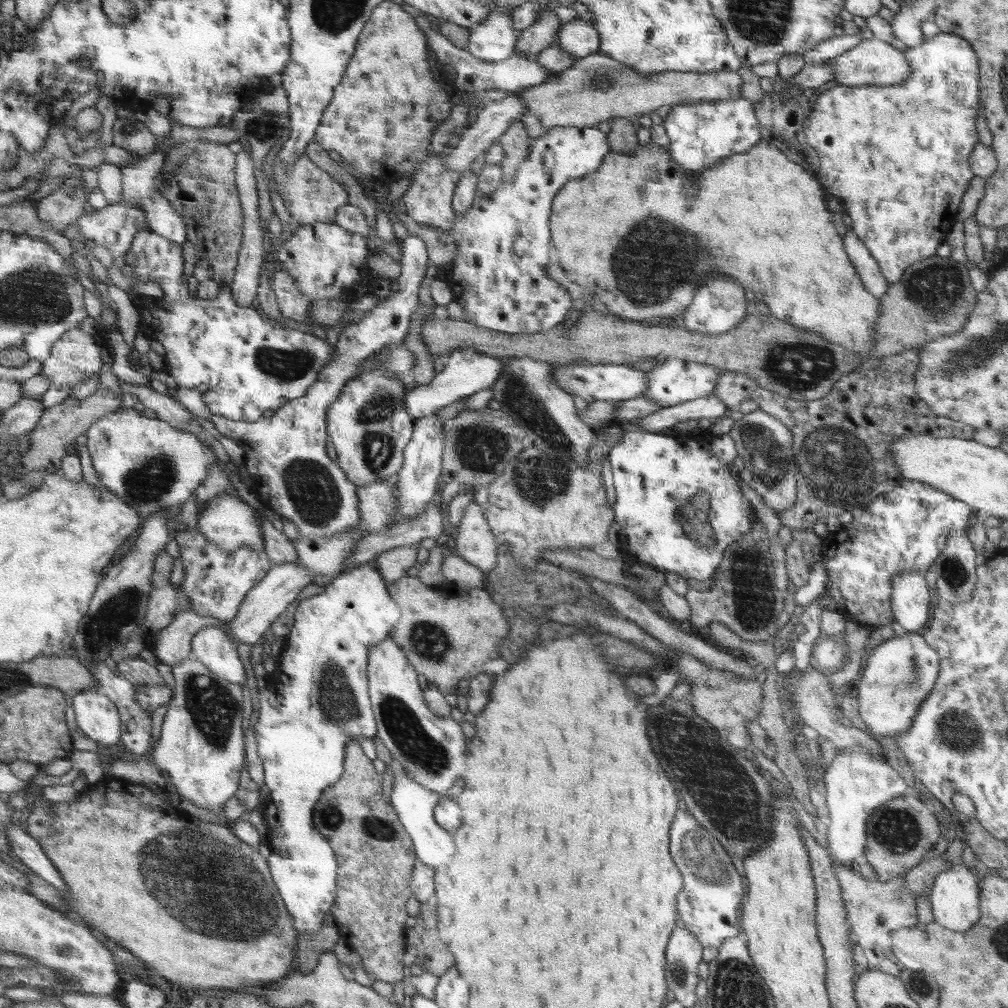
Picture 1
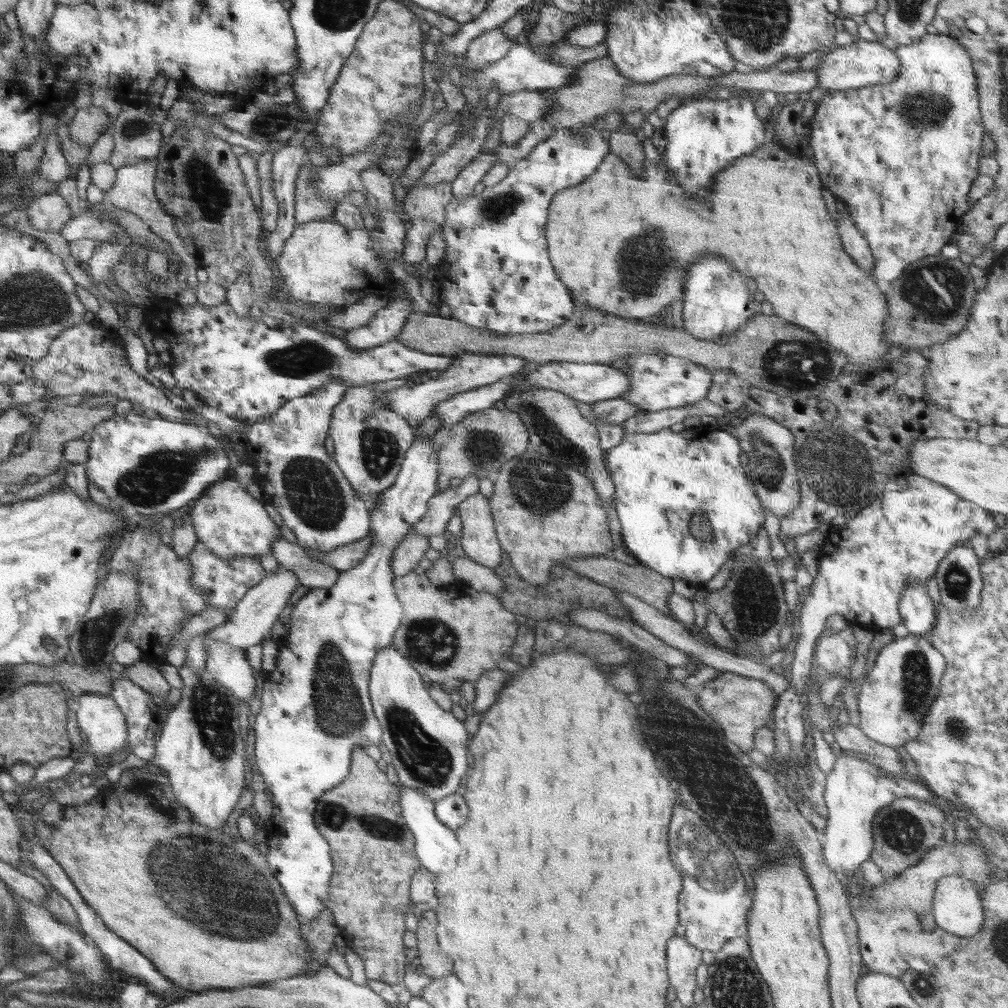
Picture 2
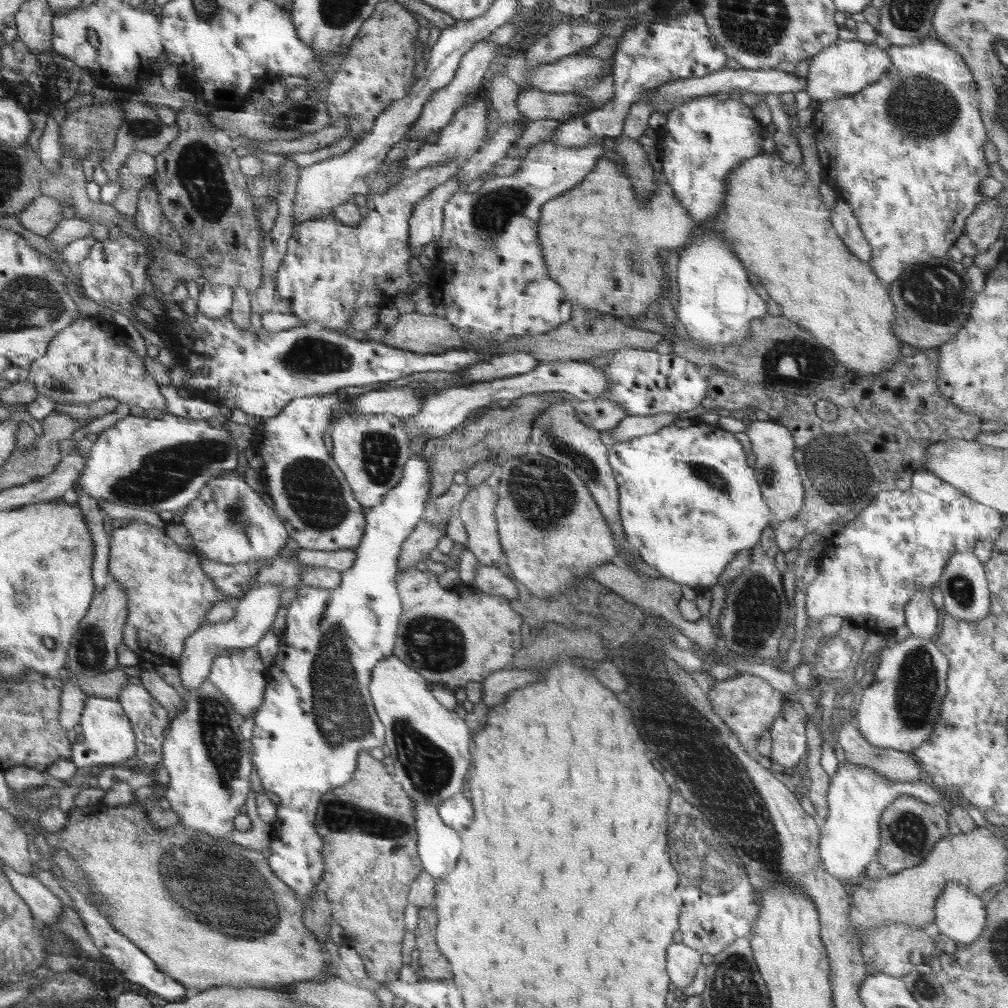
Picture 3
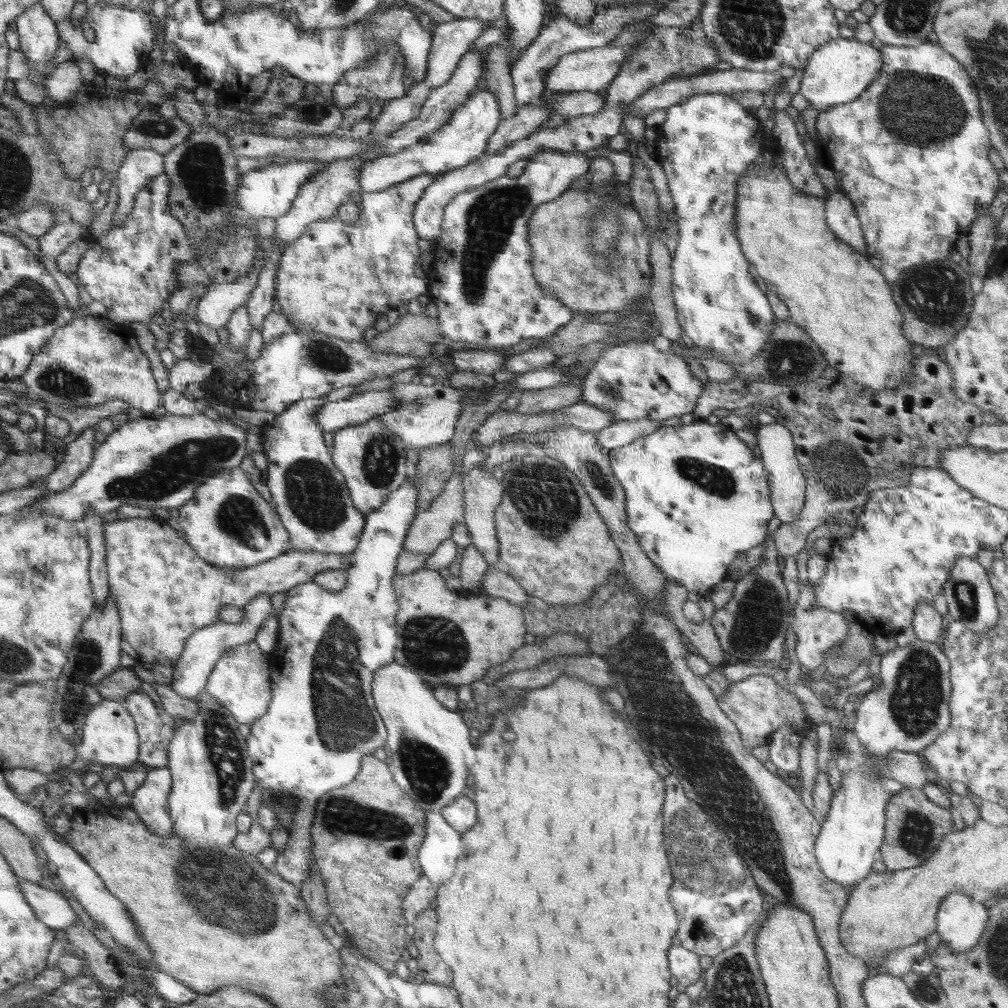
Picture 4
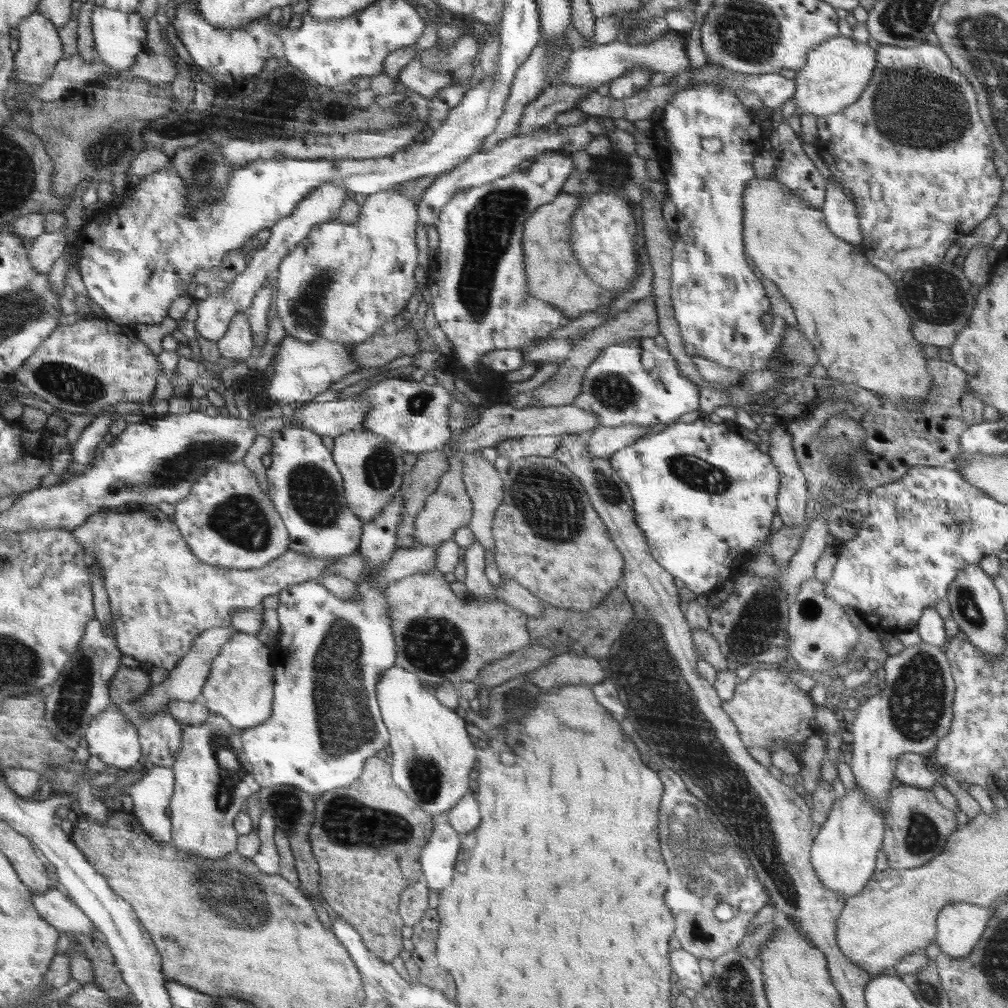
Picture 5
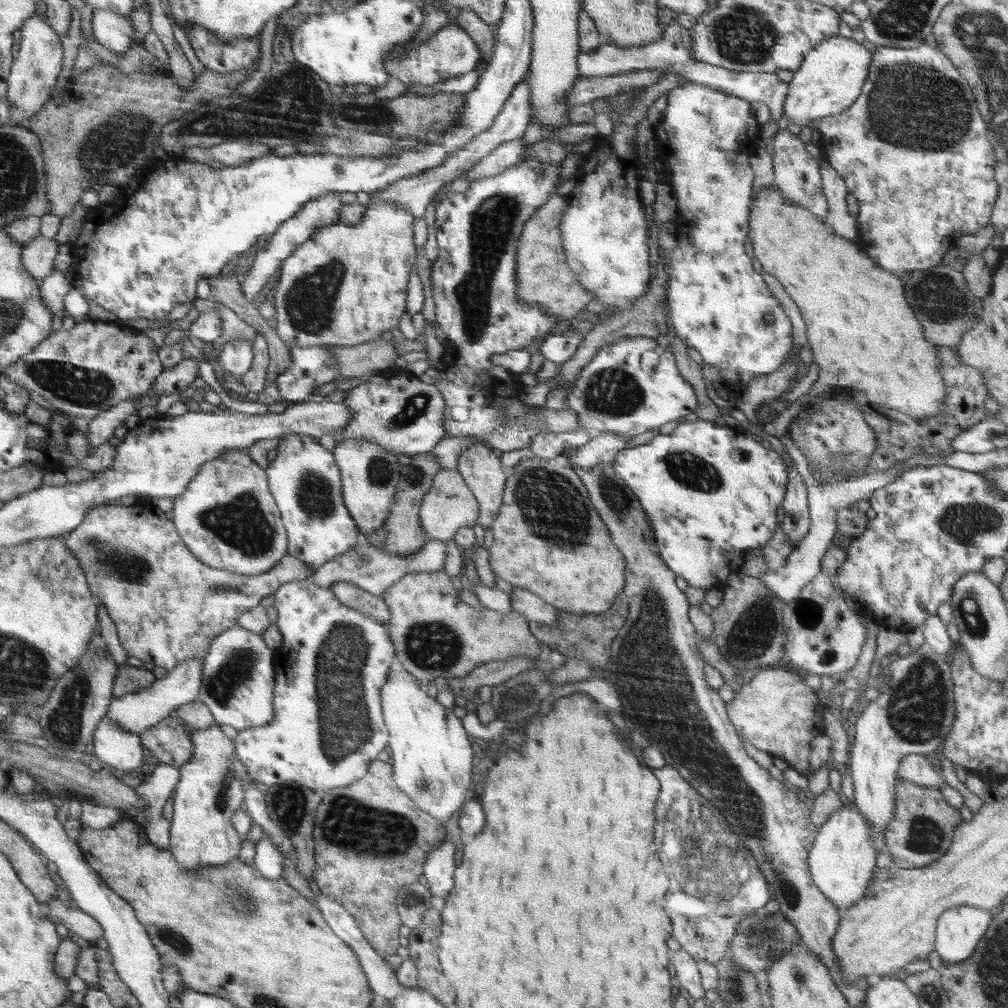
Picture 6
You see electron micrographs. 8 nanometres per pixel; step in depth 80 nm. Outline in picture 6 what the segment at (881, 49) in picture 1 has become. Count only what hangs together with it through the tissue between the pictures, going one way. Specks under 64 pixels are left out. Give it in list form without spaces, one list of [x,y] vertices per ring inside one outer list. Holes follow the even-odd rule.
[[[839,34],[817,44],[804,55],[798,70],[788,82],[783,114],[789,122],[804,128],[817,118],[834,116],[844,112],[859,96],[865,83],[872,54],[863,45]]]

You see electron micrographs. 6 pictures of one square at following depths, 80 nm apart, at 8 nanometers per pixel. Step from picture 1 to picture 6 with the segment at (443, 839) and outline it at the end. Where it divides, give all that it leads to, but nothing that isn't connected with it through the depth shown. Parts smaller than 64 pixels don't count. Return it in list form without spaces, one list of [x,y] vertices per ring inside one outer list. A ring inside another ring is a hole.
[[[448,839],[439,842],[439,845],[428,853],[424,865],[424,878],[428,880],[432,896],[439,896],[445,900],[446,894],[452,890],[454,886],[452,878],[456,868],[455,854],[456,845]]]

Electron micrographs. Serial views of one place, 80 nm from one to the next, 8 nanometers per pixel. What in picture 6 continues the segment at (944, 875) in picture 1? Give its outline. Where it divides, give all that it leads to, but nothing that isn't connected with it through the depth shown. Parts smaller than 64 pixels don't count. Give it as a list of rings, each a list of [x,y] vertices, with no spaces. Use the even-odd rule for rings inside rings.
[[[955,906],[944,910],[938,917],[935,934],[935,950],[946,963],[966,960],[984,936],[994,911],[975,906]]]

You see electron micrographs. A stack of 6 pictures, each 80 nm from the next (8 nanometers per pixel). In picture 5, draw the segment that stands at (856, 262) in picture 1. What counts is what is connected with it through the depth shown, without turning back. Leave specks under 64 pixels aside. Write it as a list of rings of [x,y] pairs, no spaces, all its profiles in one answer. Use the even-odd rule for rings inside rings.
[[[826,178],[825,202],[821,206],[825,222],[832,234],[854,245],[860,245],[862,234],[857,218],[857,209],[853,202],[844,194],[843,186],[834,178]]]

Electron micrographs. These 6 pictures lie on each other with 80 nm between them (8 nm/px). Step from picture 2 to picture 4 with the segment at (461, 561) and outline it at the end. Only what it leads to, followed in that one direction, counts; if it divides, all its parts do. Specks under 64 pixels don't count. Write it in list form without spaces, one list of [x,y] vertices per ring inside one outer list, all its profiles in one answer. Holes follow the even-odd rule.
[[[488,569],[482,581],[482,592],[494,598],[505,598],[520,607],[527,605],[528,593],[508,573]]]

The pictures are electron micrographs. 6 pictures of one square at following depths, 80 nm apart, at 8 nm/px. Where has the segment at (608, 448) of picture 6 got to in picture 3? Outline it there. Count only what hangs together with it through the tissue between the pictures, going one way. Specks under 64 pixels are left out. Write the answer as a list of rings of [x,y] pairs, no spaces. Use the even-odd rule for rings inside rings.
[[[674,413],[627,416],[612,428],[611,434],[615,443],[626,442],[640,436],[655,434],[662,427],[672,425],[678,418],[682,417]]]

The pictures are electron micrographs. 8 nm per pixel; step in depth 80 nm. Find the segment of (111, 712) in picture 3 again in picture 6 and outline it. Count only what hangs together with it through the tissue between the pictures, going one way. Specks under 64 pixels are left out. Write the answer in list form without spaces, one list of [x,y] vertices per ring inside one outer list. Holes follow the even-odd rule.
[[[105,716],[94,732],[94,754],[108,768],[117,768],[126,773],[142,764],[142,746],[136,733],[124,730],[112,719]]]

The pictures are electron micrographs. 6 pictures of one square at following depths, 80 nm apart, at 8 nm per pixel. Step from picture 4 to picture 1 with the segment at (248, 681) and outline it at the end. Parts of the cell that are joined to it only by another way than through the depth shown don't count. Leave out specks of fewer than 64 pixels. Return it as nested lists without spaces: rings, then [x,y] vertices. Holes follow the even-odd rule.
[[[207,626],[198,630],[190,644],[191,656],[210,668],[213,674],[232,684],[242,684],[246,668],[242,666],[236,648],[226,638],[222,626]]]

